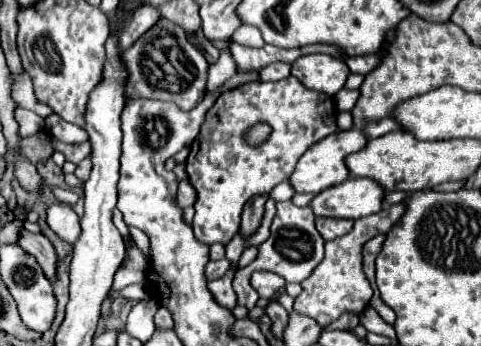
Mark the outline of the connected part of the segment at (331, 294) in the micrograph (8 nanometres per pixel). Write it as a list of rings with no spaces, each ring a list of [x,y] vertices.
[[[405,203],[383,207],[379,213],[357,219],[353,229],[347,235],[341,235],[341,237],[325,243],[325,259],[301,283],[303,291],[295,299],[293,311],[301,313],[305,317],[313,317],[321,327],[325,327],[327,323],[339,319],[343,313],[361,315],[363,309],[367,307],[371,295],[373,295],[373,289],[371,289],[371,285],[369,285],[369,281],[363,273],[363,245],[379,233],[389,233],[389,229],[401,219],[405,209],[407,209]]]

